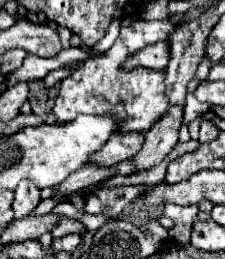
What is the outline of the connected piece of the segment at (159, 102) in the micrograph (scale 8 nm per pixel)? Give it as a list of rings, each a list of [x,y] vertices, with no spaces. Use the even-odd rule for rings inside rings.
[[[168,19],[166,21],[134,21],[130,27],[122,27],[116,43],[100,57],[86,59],[74,75],[66,77],[60,85],[60,93],[54,103],[54,113],[58,123],[72,121],[80,113],[90,113],[90,115],[100,115],[100,113],[112,113],[118,99],[126,101],[126,119],[120,131],[144,131],[150,129],[162,113],[168,109],[168,95],[164,93],[164,71],[152,71],[144,67],[136,69],[124,69],[124,63],[130,55],[138,53],[140,49],[168,39],[172,35],[172,25]]]

